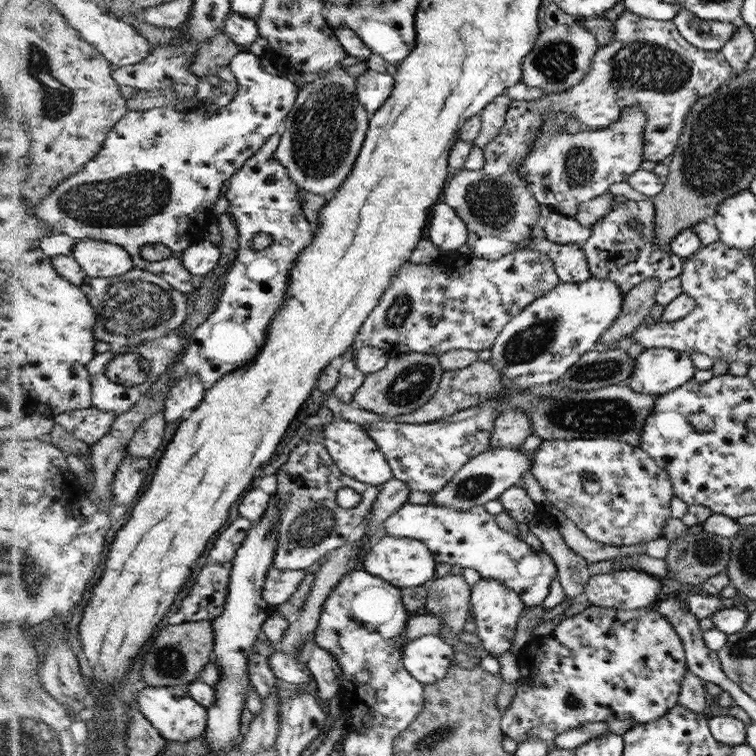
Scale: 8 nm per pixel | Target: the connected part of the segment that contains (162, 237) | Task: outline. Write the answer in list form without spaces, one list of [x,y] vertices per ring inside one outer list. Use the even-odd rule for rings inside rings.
[[[243,50],[240,54],[236,55],[236,58],[231,62],[231,70],[237,77],[237,80],[241,83],[241,89],[238,91],[237,96],[233,101],[226,106],[218,107],[217,109],[214,106],[204,105],[204,107],[192,110],[188,113],[178,111],[176,108],[171,106],[169,107],[155,107],[143,111],[132,111],[128,113],[113,129],[113,132],[110,134],[108,141],[106,142],[105,149],[98,154],[97,158],[94,158],[93,162],[90,162],[86,166],[85,170],[82,170],[82,173],[78,174],[70,180],[57,186],[54,189],[54,194],[50,194],[42,206],[36,210],[33,215],[39,216],[51,226],[51,230],[54,230],[58,233],[69,234],[73,236],[76,240],[79,239],[96,239],[104,242],[111,242],[120,246],[123,246],[126,250],[130,251],[130,254],[133,255],[136,269],[138,270],[148,270],[153,271],[154,274],[161,275],[162,278],[168,280],[170,284],[177,287],[178,290],[184,291],[187,296],[192,292],[197,292],[198,289],[194,286],[194,278],[196,276],[188,268],[184,262],[185,252],[192,245],[198,243],[199,241],[204,240],[202,232],[206,231],[208,225],[213,224],[214,222],[219,222],[220,218],[214,214],[214,206],[220,202],[222,194],[227,194],[226,192],[226,182],[231,181],[232,178],[240,172],[246,163],[250,161],[250,158],[254,157],[254,154],[258,153],[258,150],[261,149],[263,145],[272,137],[278,130],[278,126],[285,122],[285,118],[289,116],[289,112],[293,108],[294,101],[297,100],[297,93],[299,92],[300,86],[280,77],[279,75],[272,75],[267,71],[264,71],[260,65],[261,56],[259,54],[254,54],[252,51]],[[146,244],[164,244],[172,251],[172,255],[167,259],[162,259],[161,261],[148,261],[144,256],[142,256],[142,248]]]

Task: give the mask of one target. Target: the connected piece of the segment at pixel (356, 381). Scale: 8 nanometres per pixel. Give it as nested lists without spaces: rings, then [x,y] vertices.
[[[356,340],[350,349],[347,349],[339,361],[339,379],[332,392],[340,397],[344,403],[353,403],[356,389],[363,383],[365,374],[357,367],[355,350],[358,350],[363,342]]]

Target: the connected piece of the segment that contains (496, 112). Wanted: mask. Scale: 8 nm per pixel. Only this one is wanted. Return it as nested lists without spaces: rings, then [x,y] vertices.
[[[505,94],[497,97],[496,100],[486,105],[478,114],[481,120],[481,130],[472,145],[483,150],[484,146],[488,145],[496,138],[505,125],[505,116],[510,106],[510,98]]]

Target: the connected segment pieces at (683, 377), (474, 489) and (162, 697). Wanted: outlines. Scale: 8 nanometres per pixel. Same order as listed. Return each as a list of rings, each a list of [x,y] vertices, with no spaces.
[[[662,347],[644,349],[626,384],[634,391],[657,396],[680,388],[692,380],[696,370],[688,353]]]
[[[488,448],[482,454],[473,456],[452,478],[448,485],[440,492],[434,494],[430,503],[438,506],[449,506],[454,510],[470,510],[474,505],[484,506],[489,500],[499,498],[510,486],[520,485],[520,480],[526,471],[532,468],[532,455],[526,454],[525,450],[516,448]]]
[[[148,687],[140,693],[138,704],[148,720],[164,738],[188,742],[202,737],[209,730],[209,707],[194,699],[189,690],[183,687]]]

